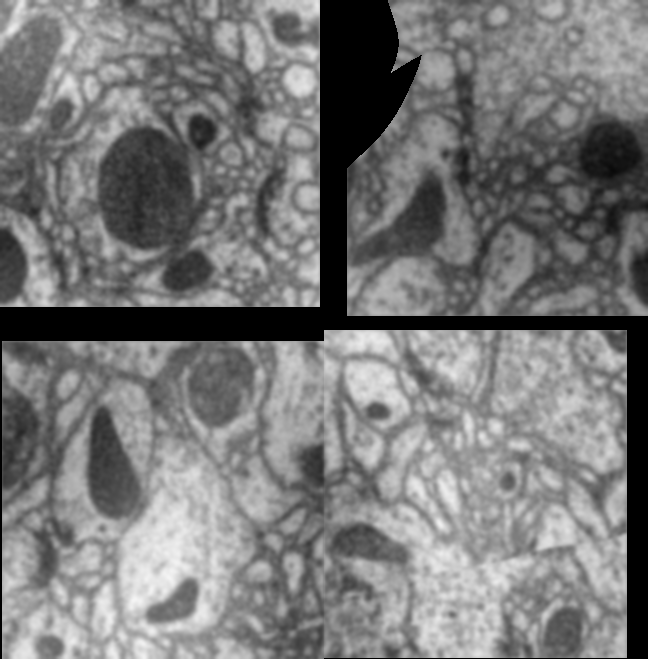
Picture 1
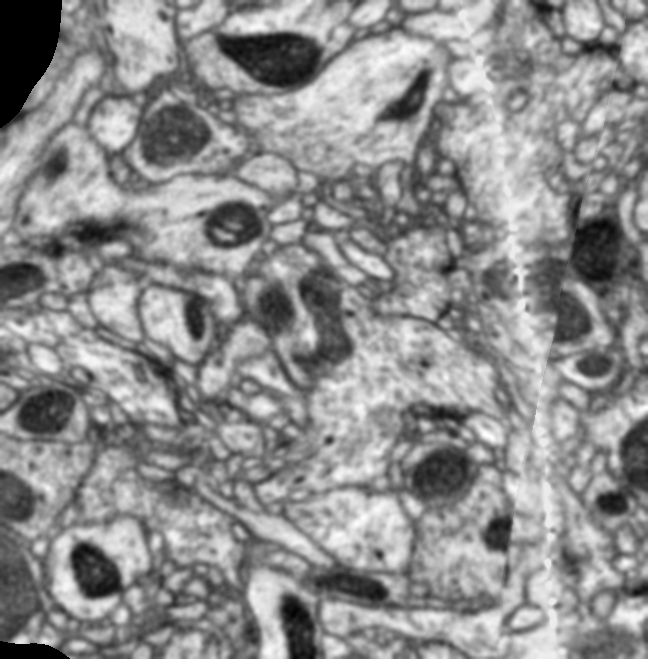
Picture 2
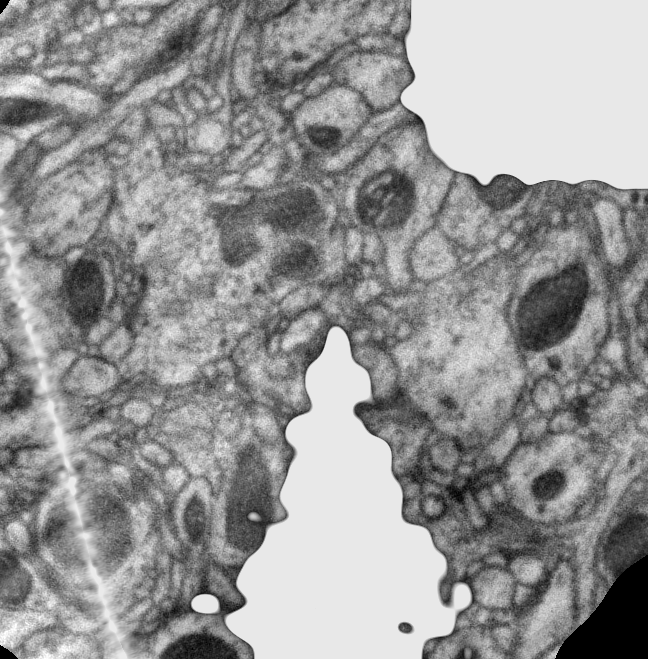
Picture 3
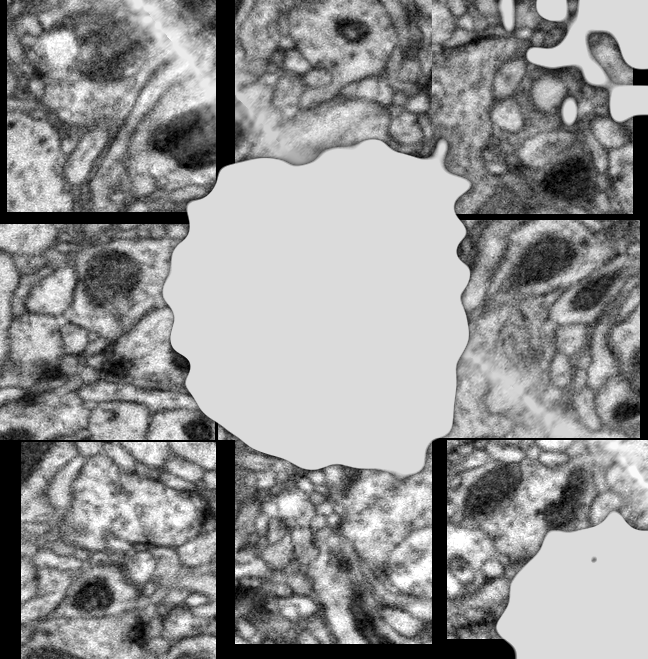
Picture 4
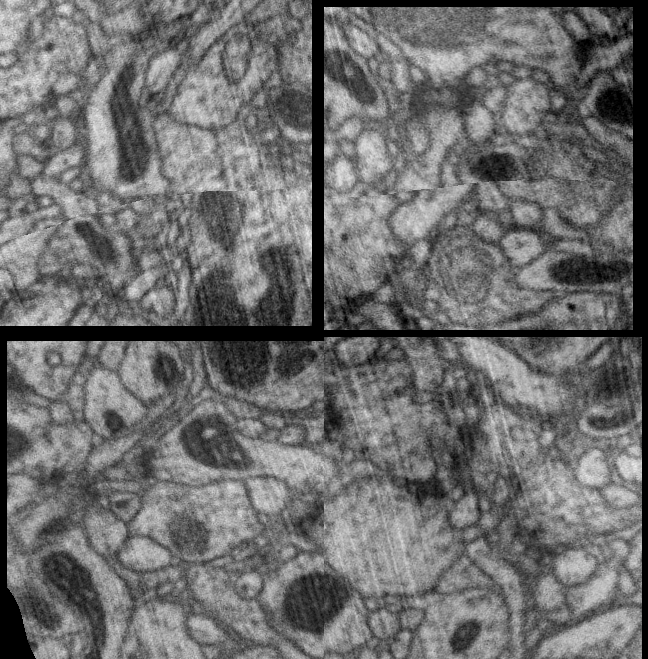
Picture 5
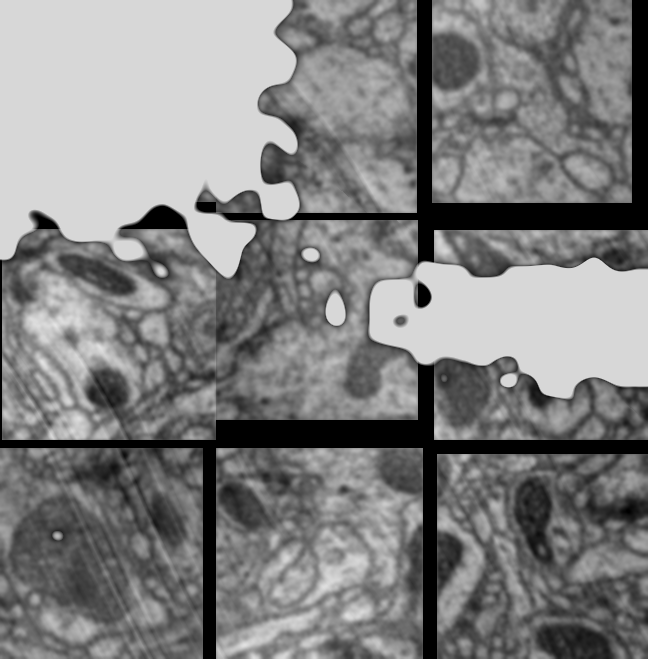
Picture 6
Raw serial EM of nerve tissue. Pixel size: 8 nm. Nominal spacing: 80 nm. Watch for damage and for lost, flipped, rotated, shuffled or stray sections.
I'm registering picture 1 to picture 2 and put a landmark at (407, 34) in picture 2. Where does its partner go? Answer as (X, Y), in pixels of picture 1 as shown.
(113, 601)

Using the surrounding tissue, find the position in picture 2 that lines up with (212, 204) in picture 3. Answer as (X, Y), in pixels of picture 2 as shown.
(312, 395)

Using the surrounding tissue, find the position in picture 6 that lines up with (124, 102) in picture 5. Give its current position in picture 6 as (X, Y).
(409, 603)

